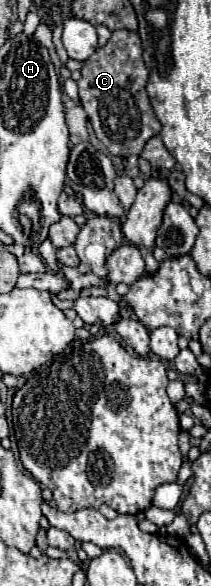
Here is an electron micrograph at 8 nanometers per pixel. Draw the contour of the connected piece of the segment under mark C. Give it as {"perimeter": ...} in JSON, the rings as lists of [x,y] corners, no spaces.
{"perimeter":[[[115,30],[109,42],[95,50],[91,58],[83,62],[81,80],[79,80],[79,98],[85,108],[89,122],[97,138],[107,146],[113,156],[133,156],[141,154],[145,142],[151,136],[157,136],[161,130],[159,120],[155,118],[147,92],[147,68],[141,56],[141,40],[137,32]]]}

